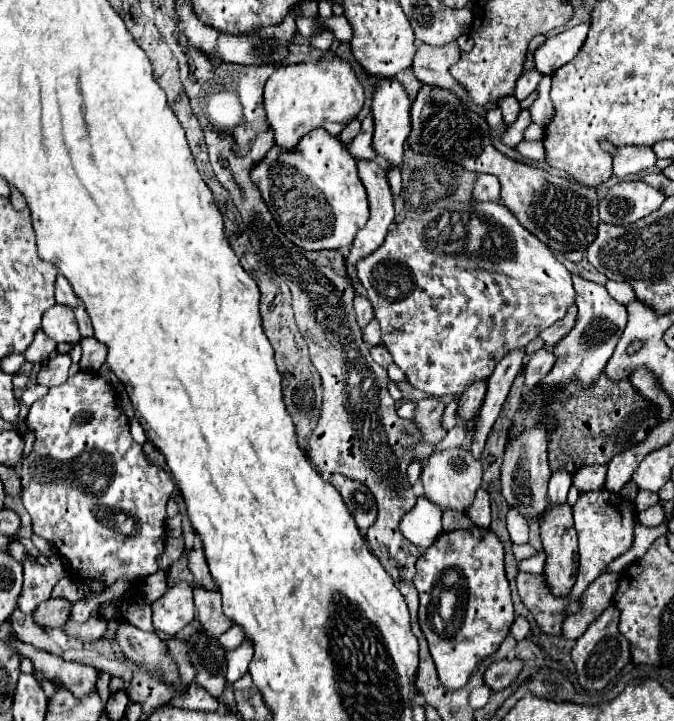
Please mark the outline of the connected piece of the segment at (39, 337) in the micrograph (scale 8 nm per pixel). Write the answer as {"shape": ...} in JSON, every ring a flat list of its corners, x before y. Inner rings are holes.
{"shape":[[38,329,32,345,24,353,24,359,30,361,30,363,42,363,54,353,54,349,56,349,56,341,48,339,48,335,42,329]]}

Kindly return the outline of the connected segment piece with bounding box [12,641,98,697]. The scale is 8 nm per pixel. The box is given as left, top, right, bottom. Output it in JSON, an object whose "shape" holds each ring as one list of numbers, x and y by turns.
{"shape":[[12,641,12,645,18,649,22,657,30,657,34,661,34,673,38,679,42,673,46,673,50,681,58,681,62,687,70,689,76,697,84,697,86,693,96,689,98,671,94,667,86,667,84,663,66,661,52,653,42,653,40,649,26,645,22,641]]}

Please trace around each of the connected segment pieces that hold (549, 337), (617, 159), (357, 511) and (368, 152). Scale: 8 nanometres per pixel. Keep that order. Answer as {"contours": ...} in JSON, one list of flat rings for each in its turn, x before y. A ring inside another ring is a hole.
{"contours":[[[572,305,572,309,568,309,568,313,560,321,556,321,554,325,550,325,546,331,540,333,540,337,546,341,548,347,554,347,574,327,576,313,578,313,578,309,576,309,576,305]],[[607,141,600,142,601,147,611,153,613,158,613,174,616,177,626,177,640,173,644,169,654,167,656,155,652,147,614,147]],[[332,475,330,483,336,487,336,491,342,495,346,507,356,519,356,525,360,533,366,533,366,529,374,523,378,511,376,511,376,501,370,489,358,481,352,481,344,475]],[[368,115,364,121,362,121,362,129,360,133,354,137,354,141,350,143,350,153,356,157,356,159,374,159,376,157,376,151,372,149,372,133,374,133,374,121,372,117]]]}

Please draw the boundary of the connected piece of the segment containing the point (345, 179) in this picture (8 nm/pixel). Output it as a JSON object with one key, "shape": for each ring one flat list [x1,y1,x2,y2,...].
{"shape":[[324,129,306,133,292,151,280,149,274,143,264,159,252,167,250,179,260,189,282,233,306,251,350,247,354,235,370,217,366,189,356,171,356,159,344,149,338,137,332,137]]}

